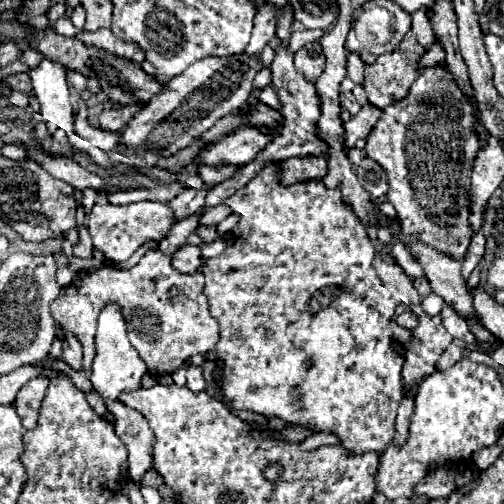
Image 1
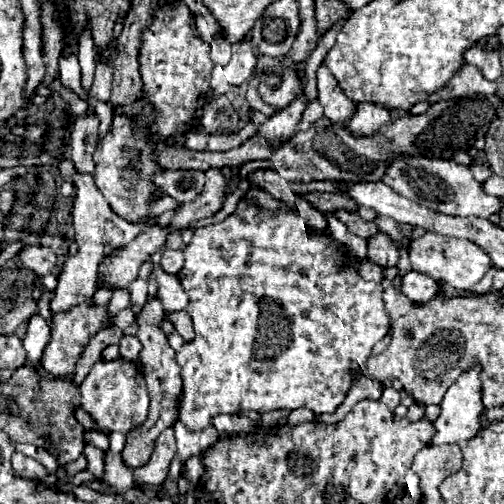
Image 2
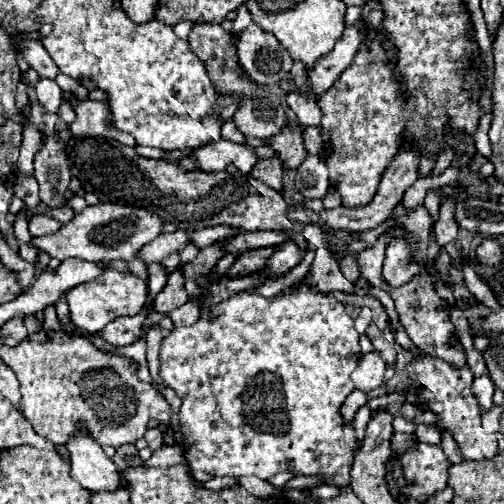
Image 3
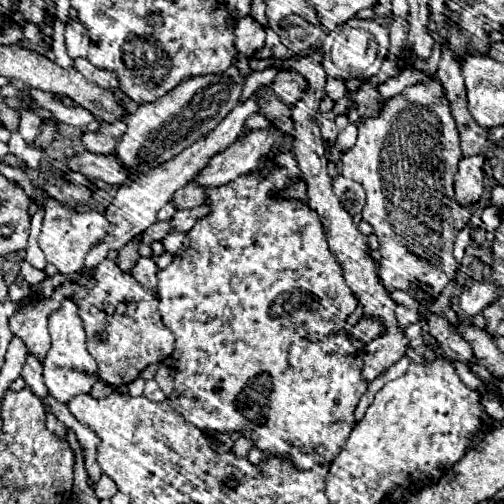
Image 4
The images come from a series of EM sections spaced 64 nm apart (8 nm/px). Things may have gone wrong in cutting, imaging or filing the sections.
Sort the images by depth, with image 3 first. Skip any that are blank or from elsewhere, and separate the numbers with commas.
3, 2, 1, 4

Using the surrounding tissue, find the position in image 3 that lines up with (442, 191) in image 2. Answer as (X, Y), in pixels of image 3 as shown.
(111, 233)

